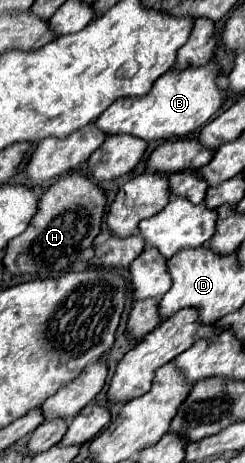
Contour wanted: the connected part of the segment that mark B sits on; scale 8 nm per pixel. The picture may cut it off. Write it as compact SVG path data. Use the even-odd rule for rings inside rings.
M217 62L167 72L165 76L161 76L161 80L157 80L149 96L115 100L115 104L111 104L103 112L103 116L97 118L95 124L105 134L131 134L147 142L183 138L195 132L197 128L203 128L211 120L211 116L223 106L225 92L215 84L219 74L221 66Z

